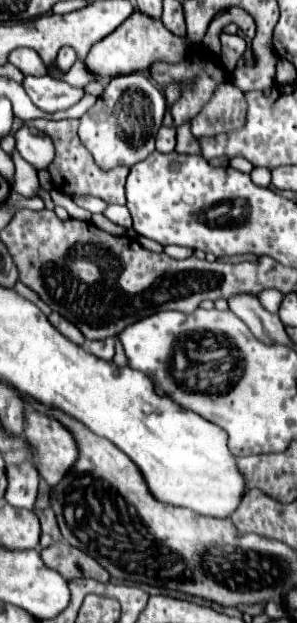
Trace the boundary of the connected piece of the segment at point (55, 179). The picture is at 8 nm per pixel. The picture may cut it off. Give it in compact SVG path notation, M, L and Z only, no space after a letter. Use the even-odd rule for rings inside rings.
M34 119L34 121L26 121L24 125L28 127L36 127L40 131L44 131L46 135L52 137L54 145L56 145L56 157L52 161L52 165L48 167L50 175L52 175L52 183L56 191L68 193L68 195L94 195L104 199L106 203L118 203L118 205L126 205L126 195L124 195L124 185L126 185L126 177L128 177L128 167L118 167L112 171L102 171L94 159L90 157L88 149L80 143L78 139L78 121L64 121L64 123L48 123L46 119Z

